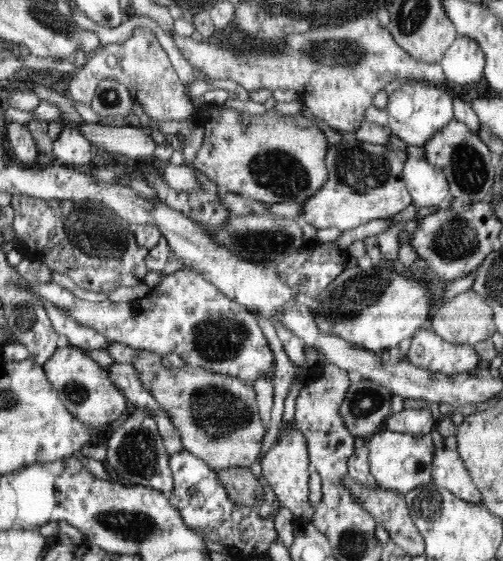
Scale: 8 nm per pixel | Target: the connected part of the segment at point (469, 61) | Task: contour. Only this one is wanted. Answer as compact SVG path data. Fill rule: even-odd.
M457 35L440 63L450 85L473 84L484 76L485 57L473 37Z

